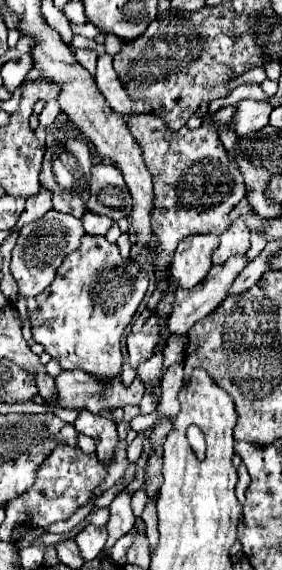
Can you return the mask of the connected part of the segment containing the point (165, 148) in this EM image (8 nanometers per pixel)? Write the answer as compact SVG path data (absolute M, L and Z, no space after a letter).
M132 115L128 119L128 129L140 143L146 167L154 179L152 229L160 237L160 247L154 253L158 289L148 301L148 309L152 311L162 297L166 279L170 277L168 269L178 241L194 233L224 233L230 227L228 213L246 197L246 189L238 165L226 153L212 123L204 123L198 129L182 127L180 131L170 133L156 115Z

